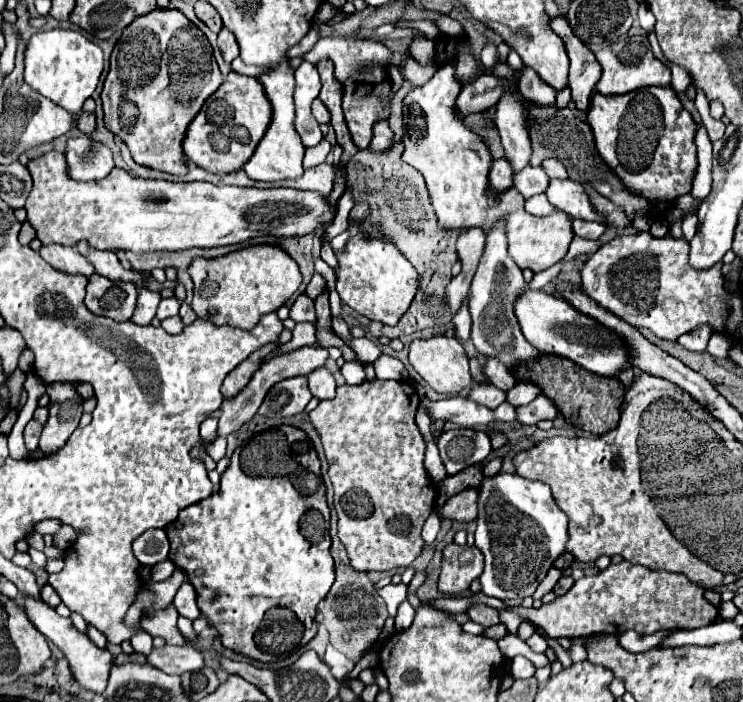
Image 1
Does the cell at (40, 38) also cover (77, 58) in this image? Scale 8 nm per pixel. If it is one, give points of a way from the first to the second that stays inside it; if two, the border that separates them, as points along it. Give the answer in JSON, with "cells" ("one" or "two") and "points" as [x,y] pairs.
{"cells":"one","points":[[60,45]]}

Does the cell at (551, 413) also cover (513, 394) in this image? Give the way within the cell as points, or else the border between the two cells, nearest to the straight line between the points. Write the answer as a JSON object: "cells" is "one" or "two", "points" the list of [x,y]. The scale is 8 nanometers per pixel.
{"cells":"two","points":[[516,407],[530,404],[531,402],[533,402],[533,400],[536,400],[542,393]]}

